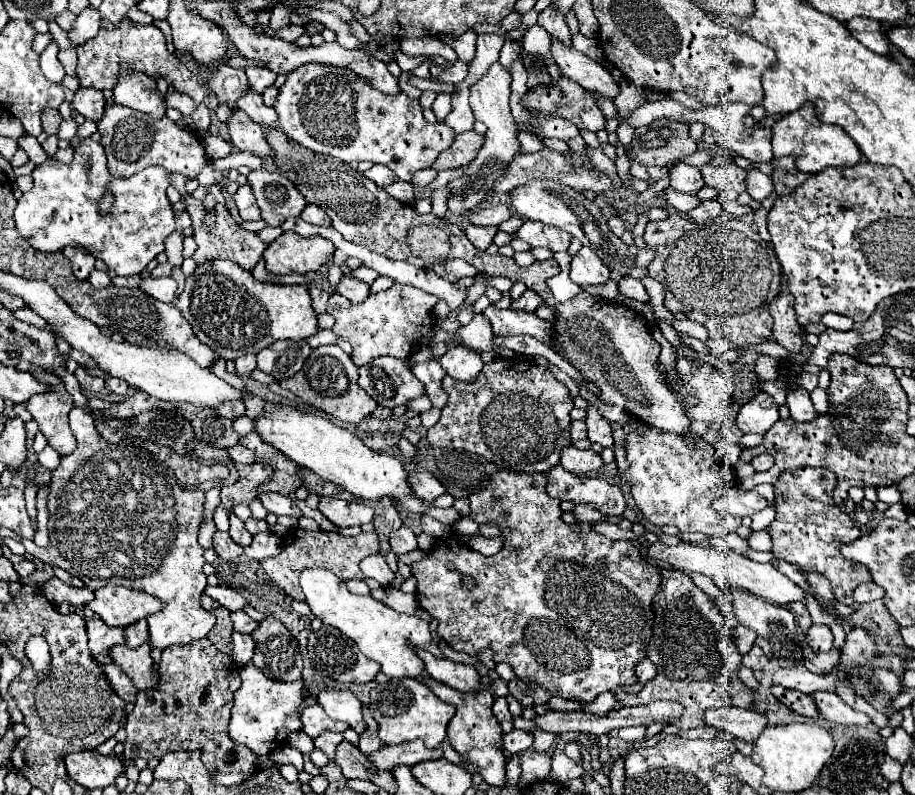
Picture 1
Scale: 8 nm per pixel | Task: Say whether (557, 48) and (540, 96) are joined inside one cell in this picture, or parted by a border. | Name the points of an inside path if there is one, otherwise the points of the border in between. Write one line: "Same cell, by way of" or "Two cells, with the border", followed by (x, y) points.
Two cells, with the border (563, 75), (571, 78), (571, 81), (577, 82), (582, 88), (594, 94)

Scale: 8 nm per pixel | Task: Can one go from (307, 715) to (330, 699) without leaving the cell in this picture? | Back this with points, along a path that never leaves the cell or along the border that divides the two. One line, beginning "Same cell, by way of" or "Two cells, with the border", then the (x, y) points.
Two cells, with the border (318, 703), (326, 711), (326, 714), (330, 715), (330, 718), (333, 718), (334, 720), (339, 720), (340, 722), (345, 722), (349, 727)

